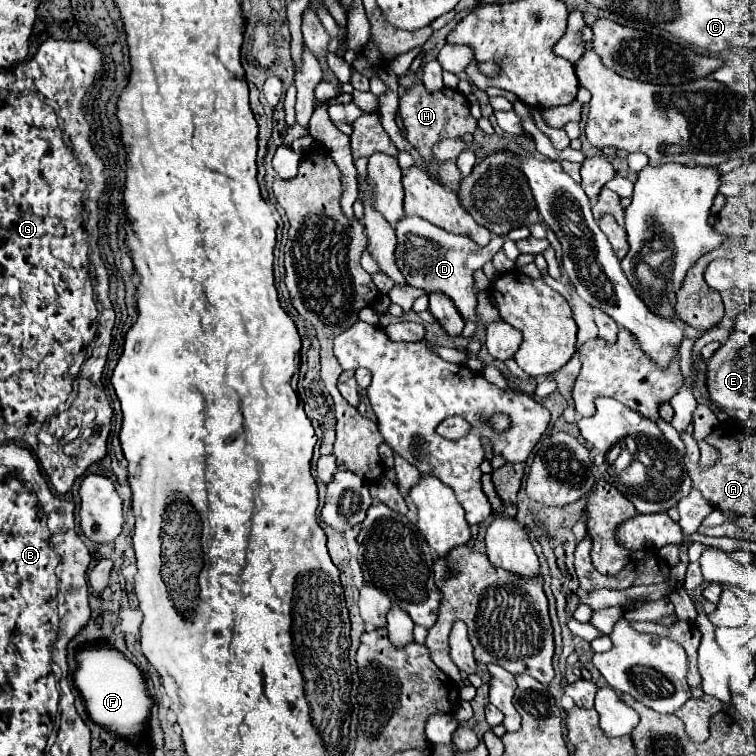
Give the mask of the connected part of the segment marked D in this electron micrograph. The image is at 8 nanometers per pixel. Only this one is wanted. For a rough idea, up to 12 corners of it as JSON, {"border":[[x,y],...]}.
{"border":[[419,216],[395,224],[409,286],[447,294],[475,318],[473,272],[503,250],[481,248]]}

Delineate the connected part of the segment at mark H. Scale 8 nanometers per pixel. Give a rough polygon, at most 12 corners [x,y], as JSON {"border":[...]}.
{"border":[[417,78],[399,96],[407,140],[451,190],[455,162],[437,162],[441,138],[475,132],[469,100],[451,88],[429,92]]}

